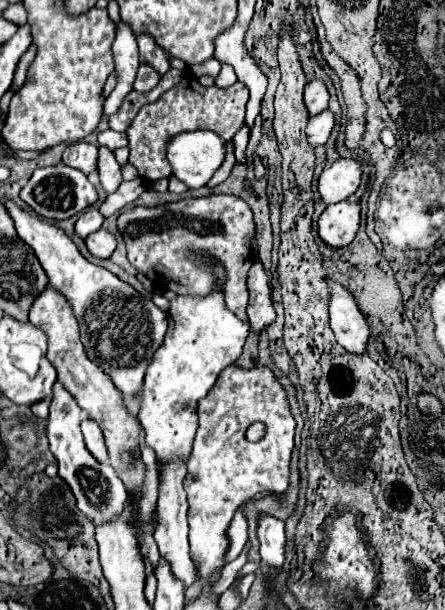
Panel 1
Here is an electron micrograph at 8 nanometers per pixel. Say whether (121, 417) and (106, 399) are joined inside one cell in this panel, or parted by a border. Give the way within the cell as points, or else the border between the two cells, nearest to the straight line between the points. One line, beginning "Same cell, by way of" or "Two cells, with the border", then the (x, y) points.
Same cell, by way of (113, 408)

